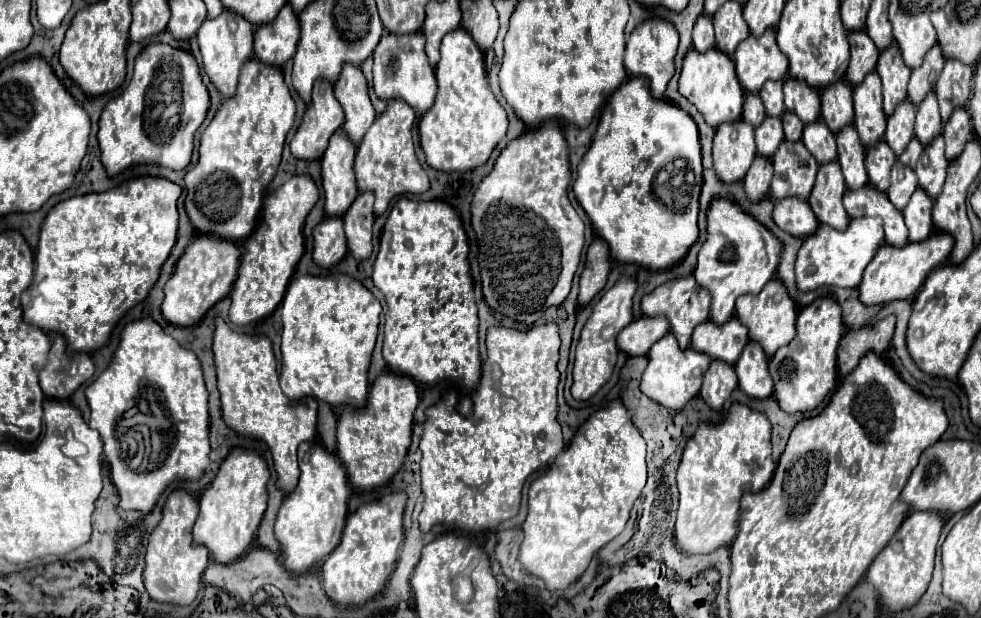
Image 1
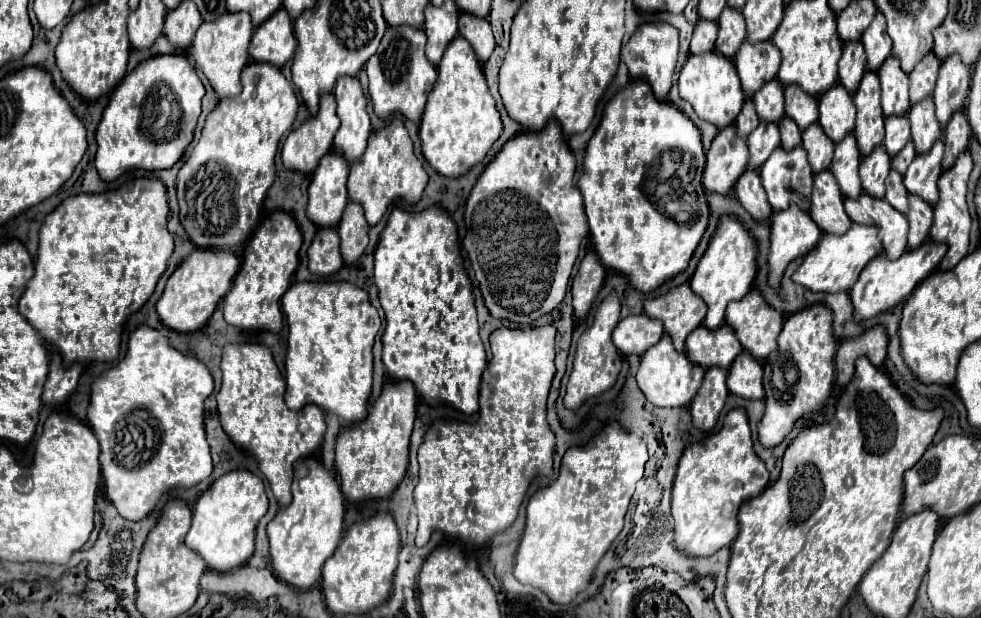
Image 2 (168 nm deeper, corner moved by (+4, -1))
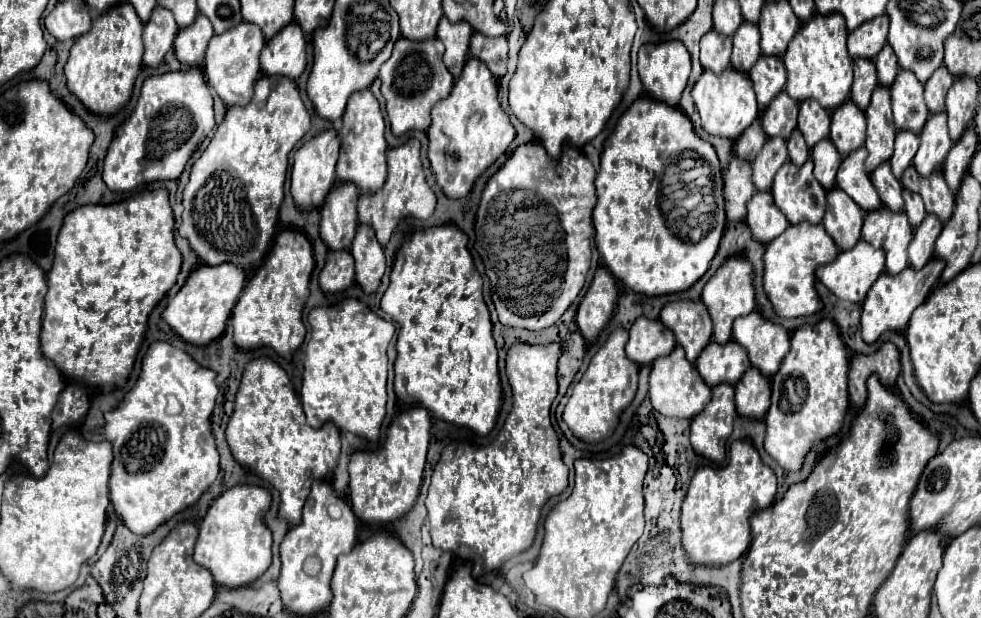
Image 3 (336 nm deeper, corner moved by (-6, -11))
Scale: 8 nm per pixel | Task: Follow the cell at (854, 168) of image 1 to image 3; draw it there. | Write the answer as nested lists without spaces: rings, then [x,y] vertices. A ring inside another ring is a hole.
[[[859,147],[843,159],[837,171],[837,187],[841,187],[863,211],[873,211],[881,205],[881,199],[865,171],[865,157],[867,149]]]

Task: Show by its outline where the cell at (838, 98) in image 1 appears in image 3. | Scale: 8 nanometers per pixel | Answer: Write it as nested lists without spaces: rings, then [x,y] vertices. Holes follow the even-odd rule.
[[[845,101],[833,111],[829,139],[843,157],[865,143],[865,115],[853,101]]]

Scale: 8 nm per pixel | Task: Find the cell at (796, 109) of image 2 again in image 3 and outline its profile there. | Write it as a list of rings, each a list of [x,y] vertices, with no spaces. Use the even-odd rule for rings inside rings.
[[[803,101],[799,105],[799,131],[805,135],[809,147],[829,137],[829,113],[817,101]]]

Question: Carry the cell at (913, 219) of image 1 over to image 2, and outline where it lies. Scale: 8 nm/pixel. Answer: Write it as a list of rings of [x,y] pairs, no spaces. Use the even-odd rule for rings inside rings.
[[[909,195],[909,249],[917,249],[929,239],[929,229],[933,223],[933,209],[929,203],[919,199],[917,195]]]

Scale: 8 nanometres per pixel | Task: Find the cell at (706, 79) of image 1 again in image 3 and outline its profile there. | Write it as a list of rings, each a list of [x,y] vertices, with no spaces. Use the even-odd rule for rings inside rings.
[[[731,67],[725,69],[721,75],[715,75],[713,71],[703,71],[699,81],[691,89],[691,97],[701,115],[703,129],[709,135],[727,137],[731,141],[735,141],[759,115],[759,107],[749,77],[745,73],[737,73],[737,69]]]

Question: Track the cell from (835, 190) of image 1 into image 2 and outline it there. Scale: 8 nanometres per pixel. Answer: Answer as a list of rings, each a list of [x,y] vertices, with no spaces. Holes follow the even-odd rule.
[[[831,171],[815,175],[809,215],[823,233],[843,235],[851,227],[851,219],[843,209],[843,195]]]

